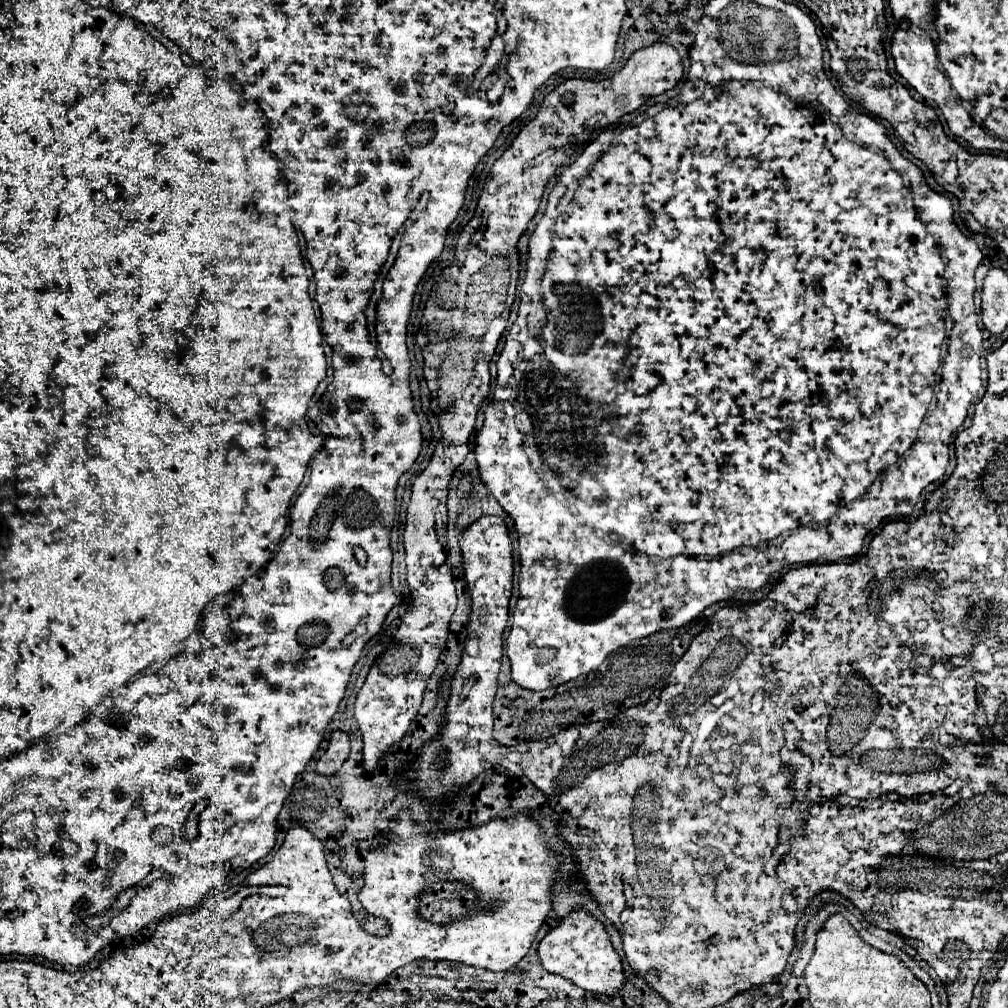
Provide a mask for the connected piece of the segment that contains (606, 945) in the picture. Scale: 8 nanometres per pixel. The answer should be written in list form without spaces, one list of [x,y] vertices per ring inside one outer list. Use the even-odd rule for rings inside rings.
[[[581,909],[569,913],[559,927],[551,929],[539,945],[539,957],[549,973],[573,981],[577,987],[591,993],[617,993],[625,983],[625,973],[619,955],[613,951],[609,935],[599,921],[585,915]],[[603,931],[603,933],[601,933]]]

